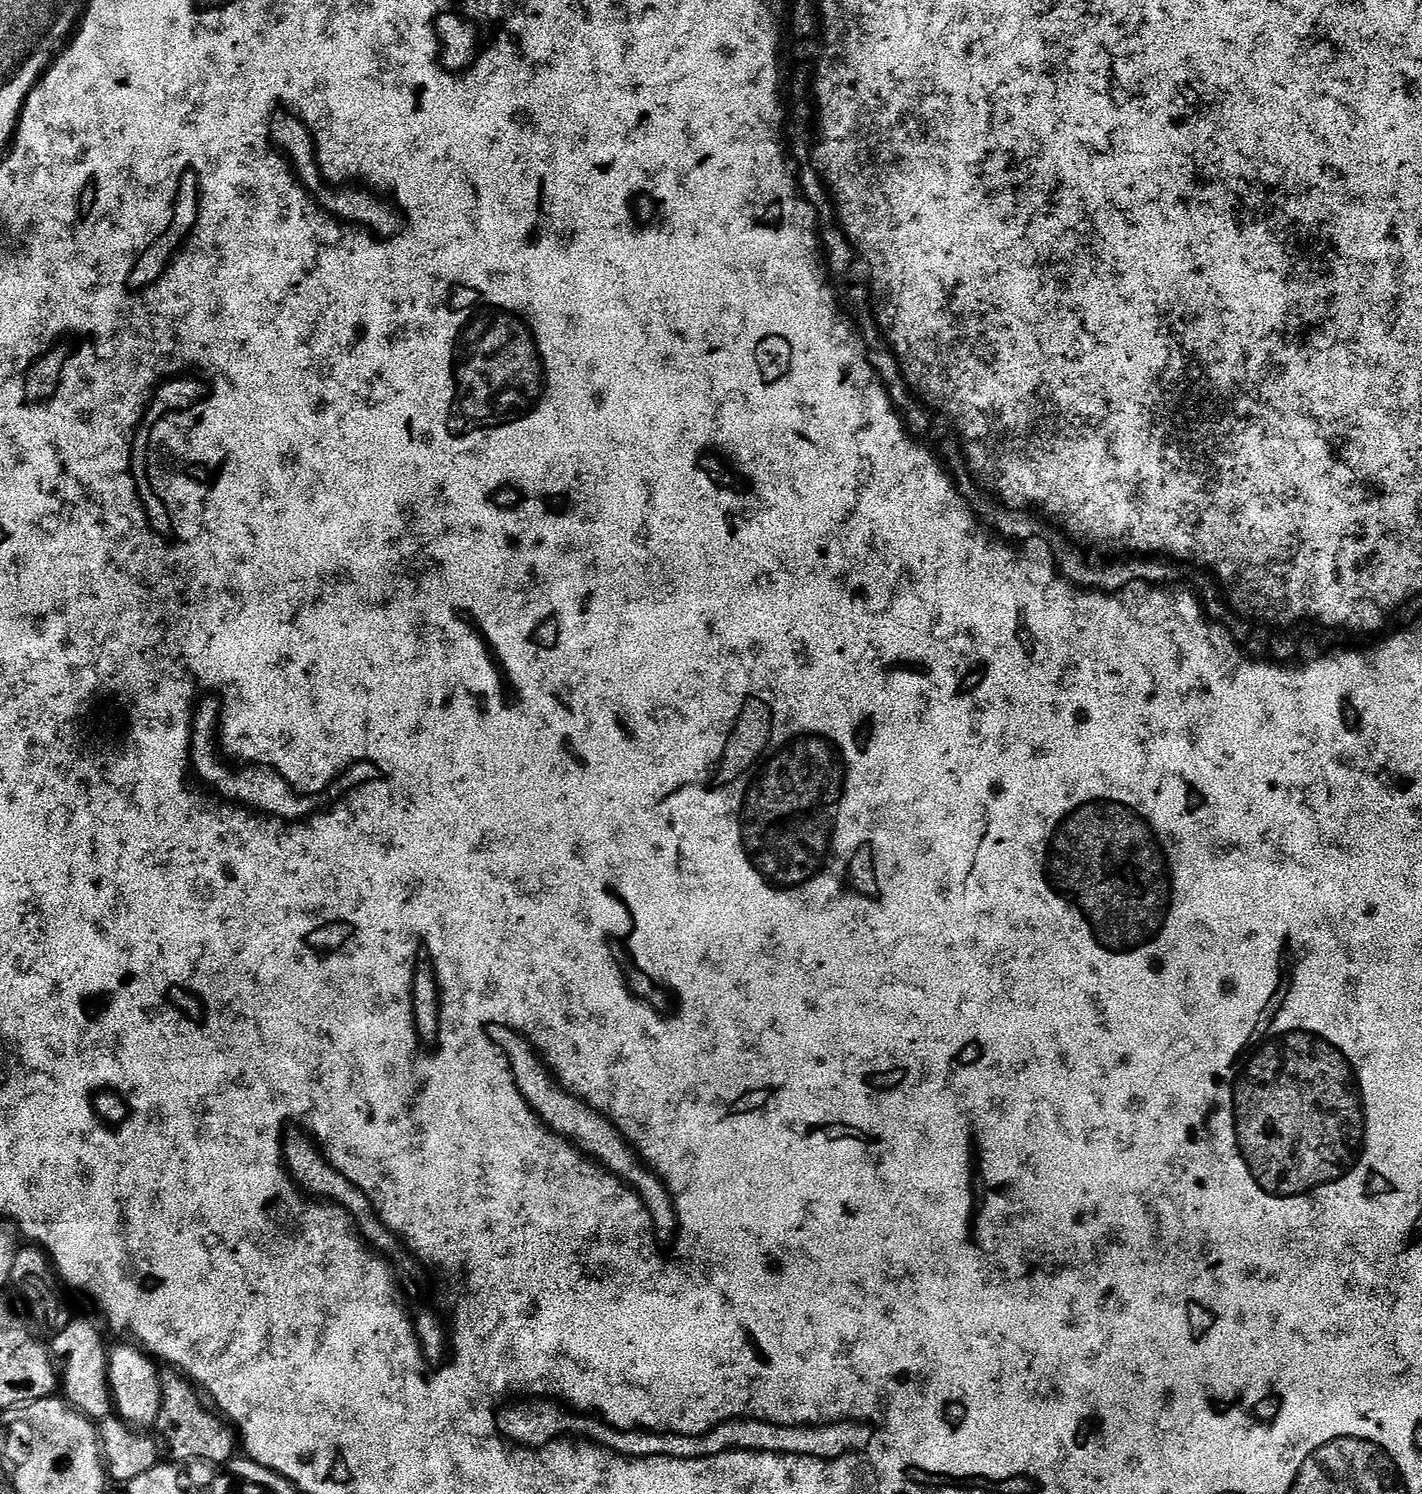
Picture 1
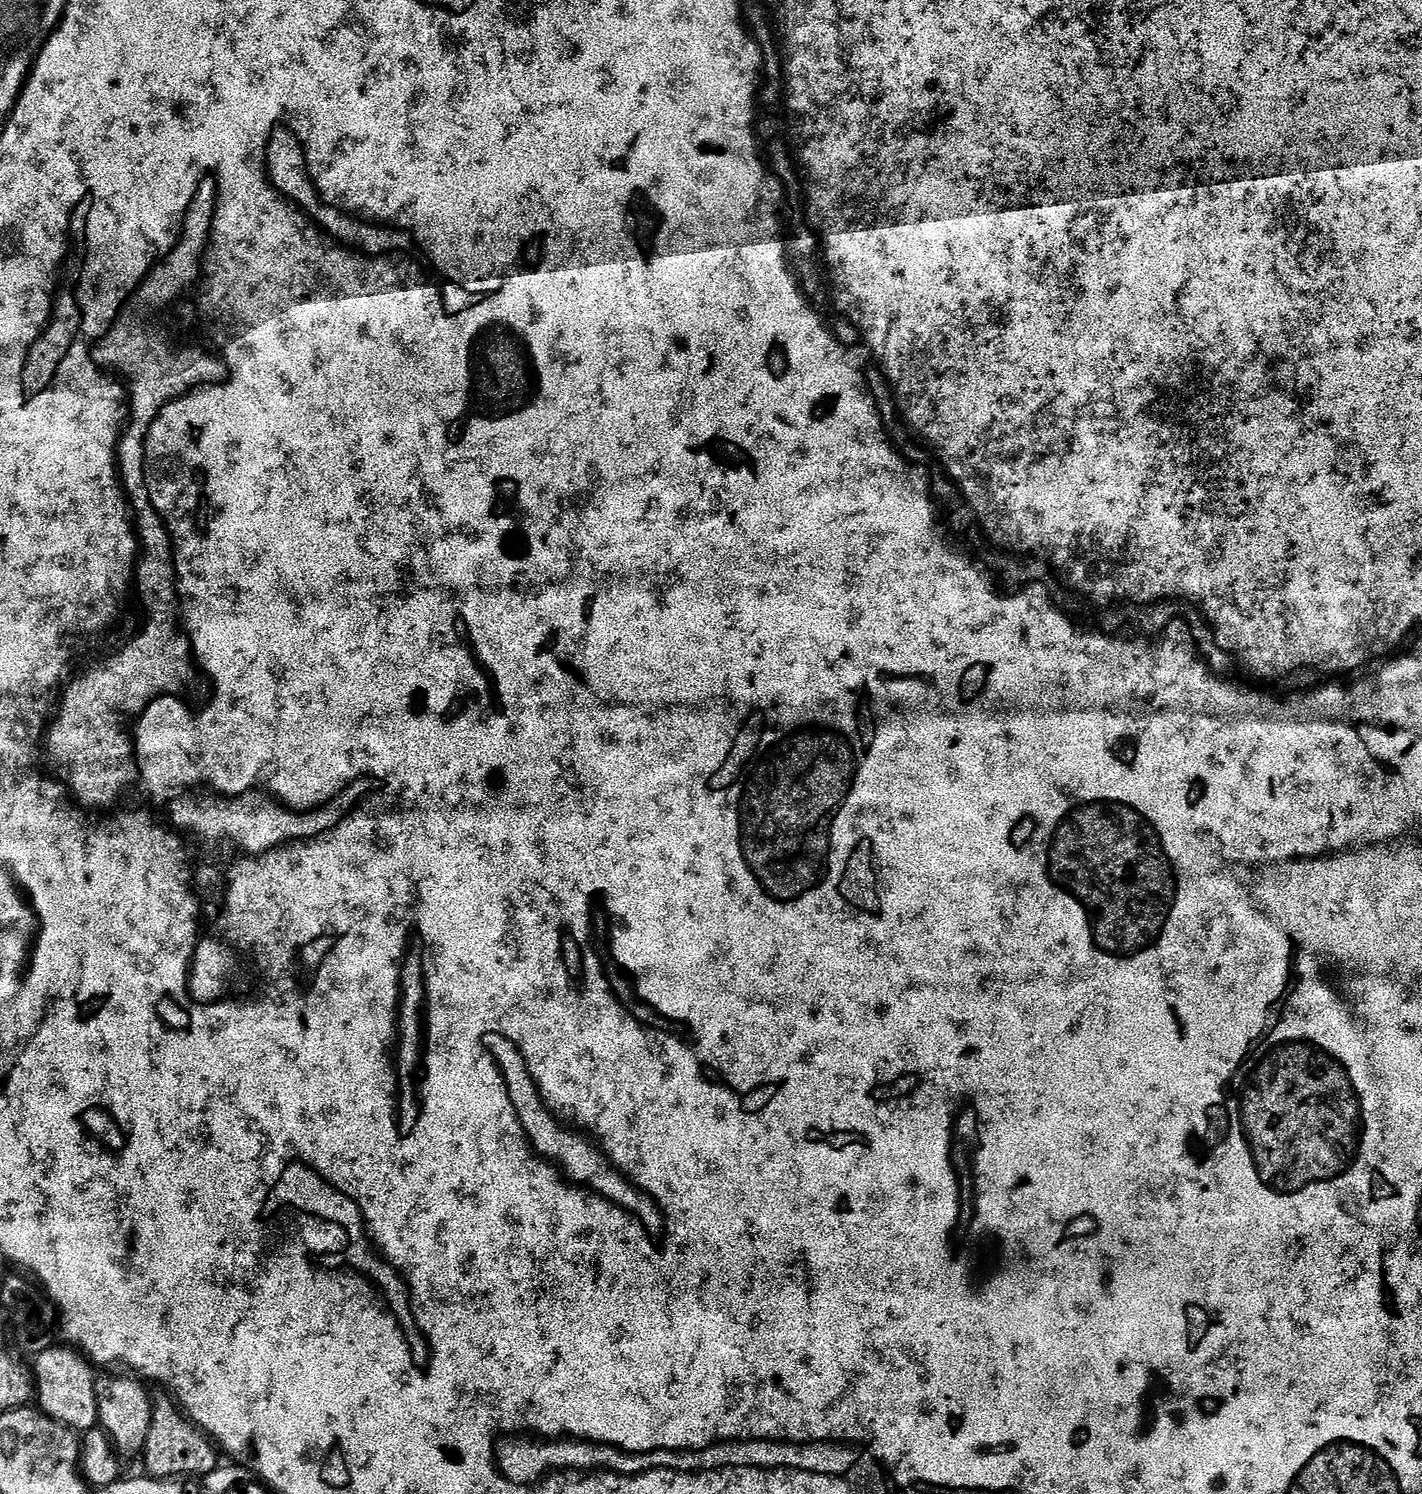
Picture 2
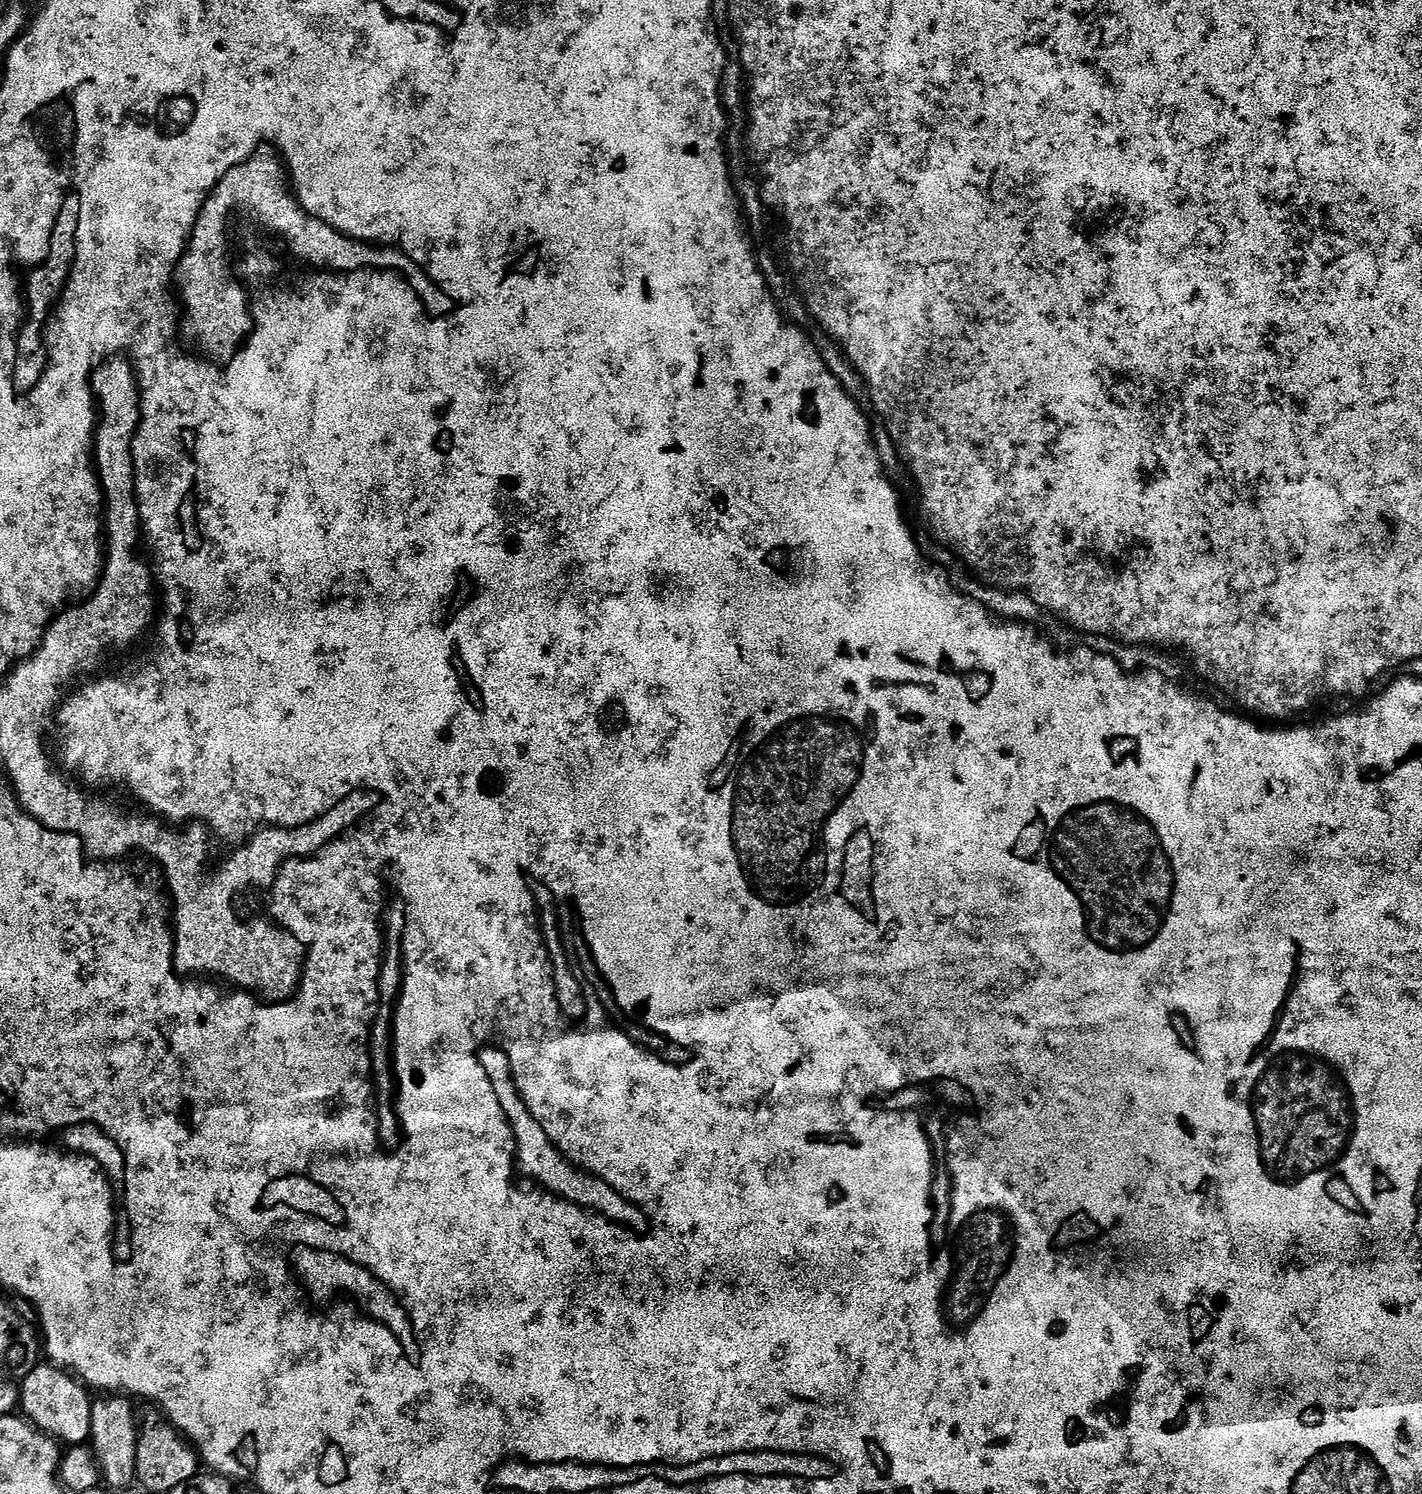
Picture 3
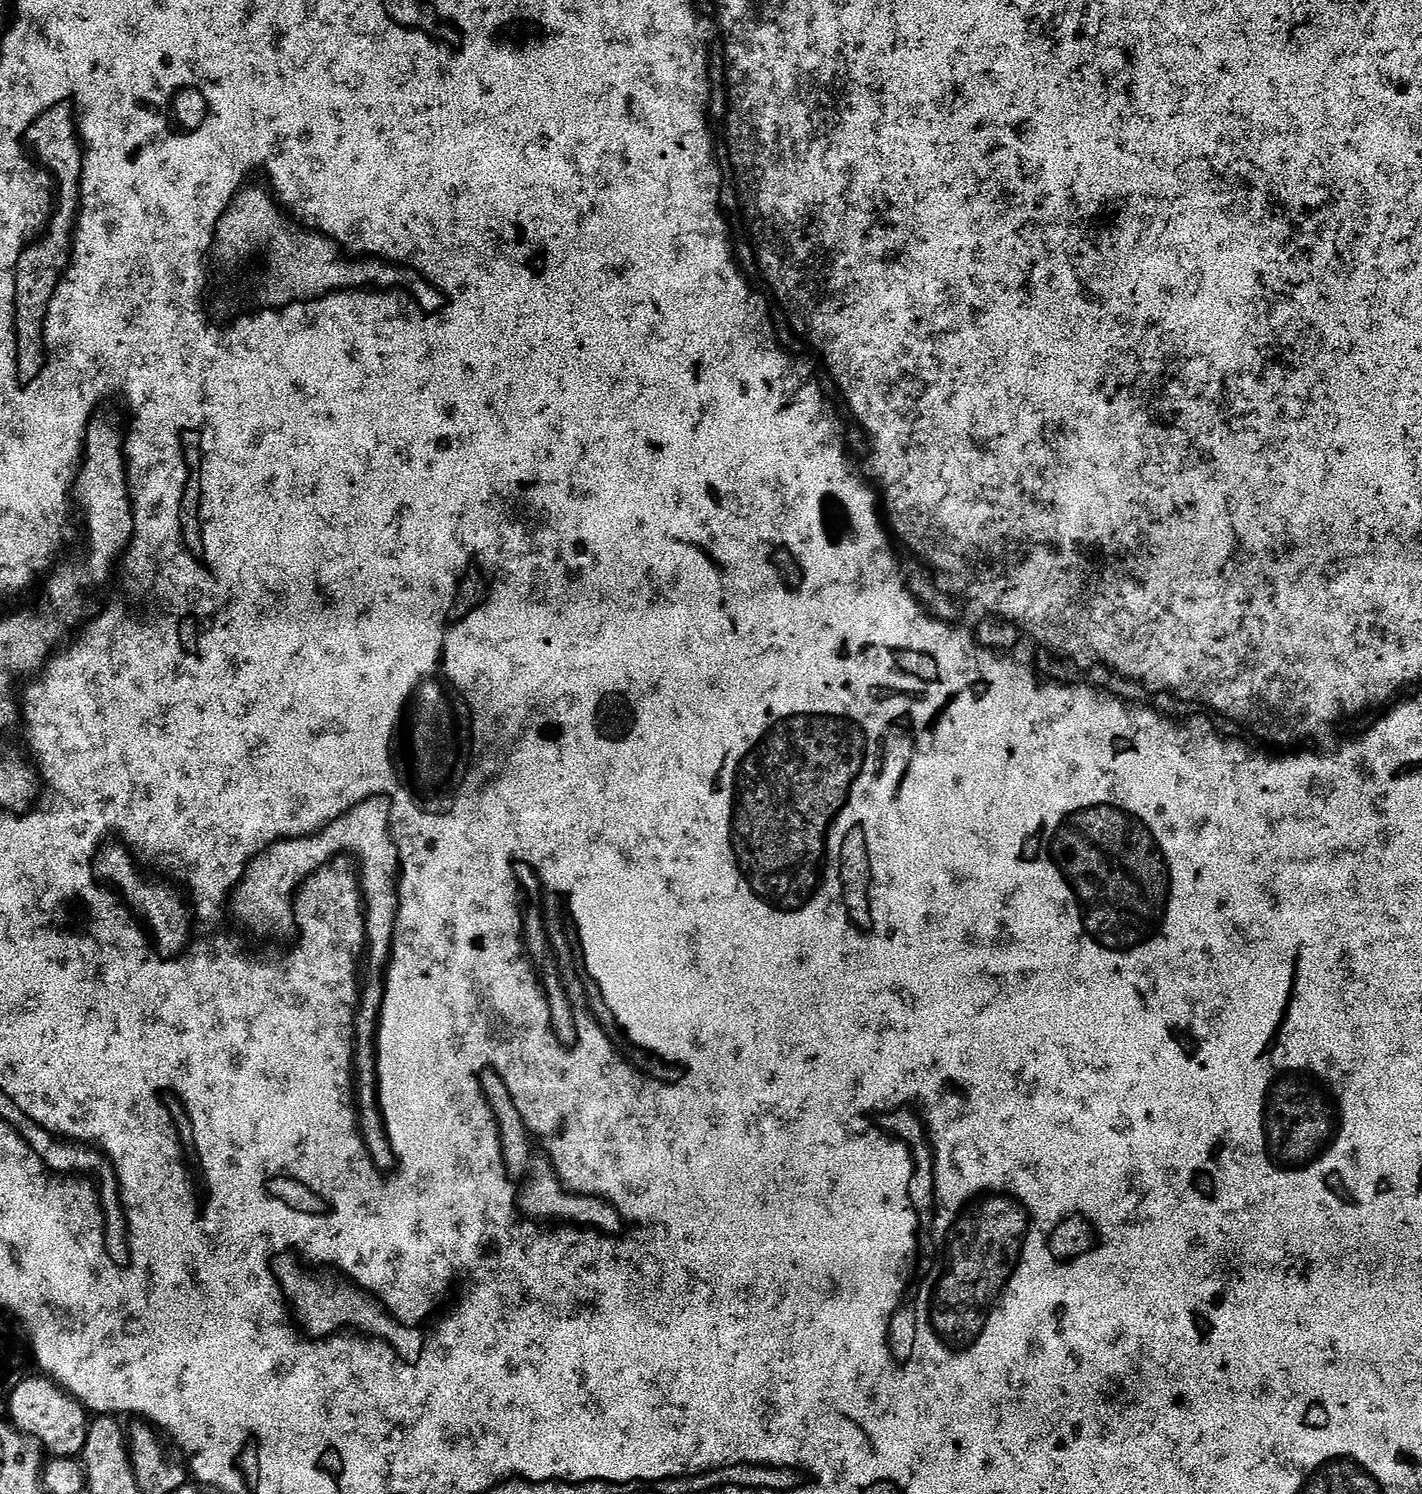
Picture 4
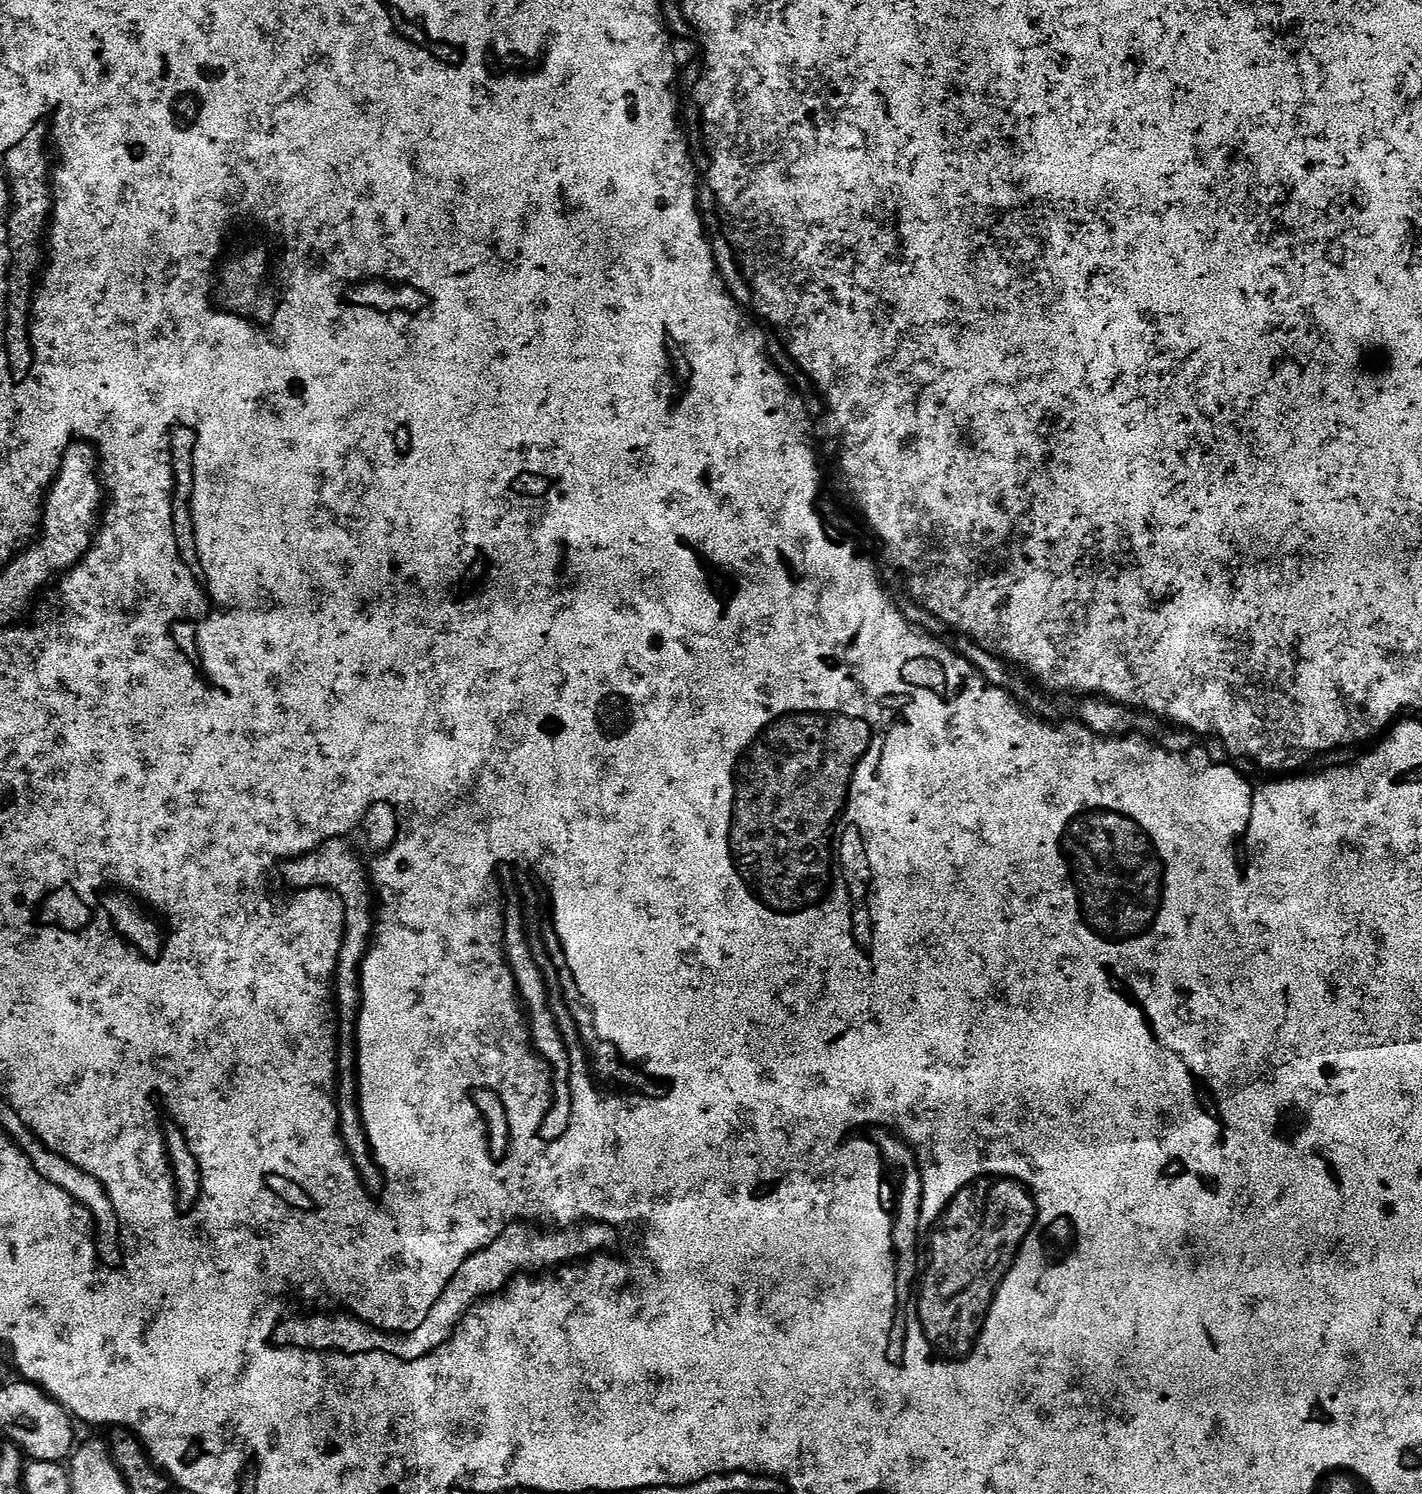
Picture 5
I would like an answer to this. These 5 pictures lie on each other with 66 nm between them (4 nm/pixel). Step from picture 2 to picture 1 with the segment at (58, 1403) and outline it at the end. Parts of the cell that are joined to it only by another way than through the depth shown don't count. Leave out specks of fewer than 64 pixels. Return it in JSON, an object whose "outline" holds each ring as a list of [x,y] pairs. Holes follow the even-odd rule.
{"outline":[[[80,1317],[74,1318],[65,1330],[51,1339],[50,1351],[60,1364],[60,1386],[67,1402],[93,1420],[101,1420],[114,1410],[108,1385],[108,1350],[97,1326]]]}

